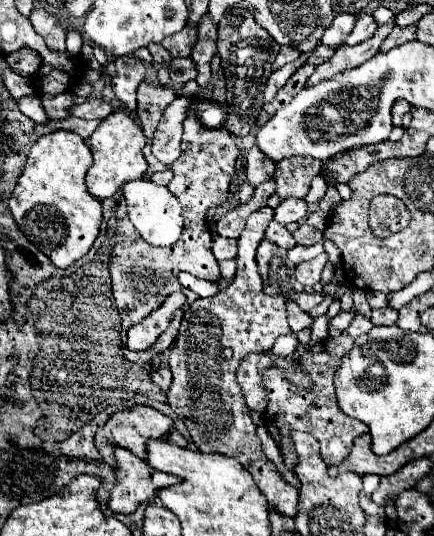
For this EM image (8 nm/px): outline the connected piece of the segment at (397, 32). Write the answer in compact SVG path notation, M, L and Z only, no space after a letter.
M412 24L412 26L406 26L406 28L394 28L392 30L392 34L384 40L384 44L382 44L382 52L388 52L390 48L394 48L394 46L400 46L400 44L406 44L406 42L410 42L410 40L414 40L416 38L416 24Z

